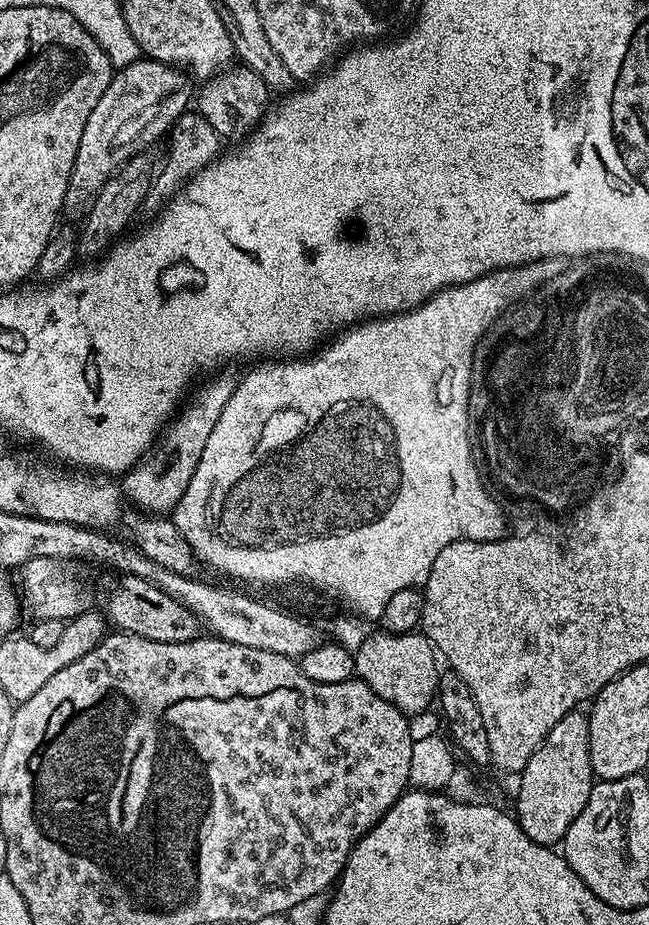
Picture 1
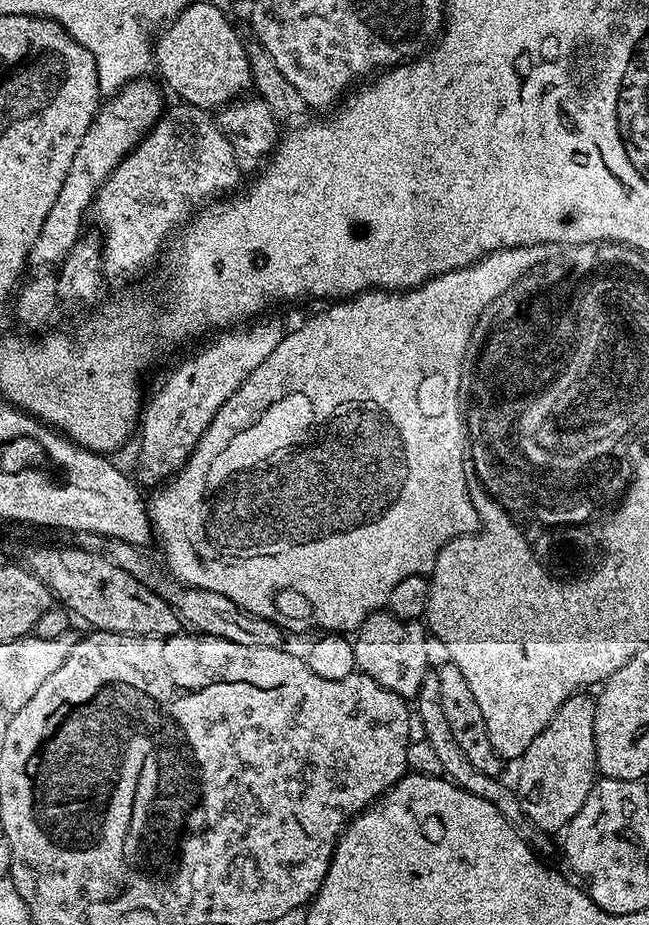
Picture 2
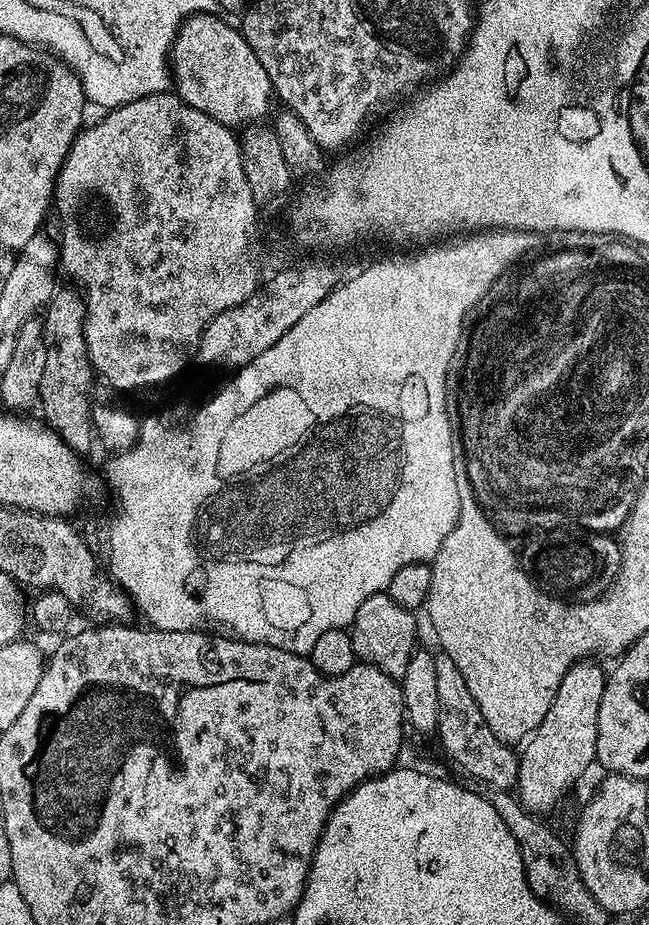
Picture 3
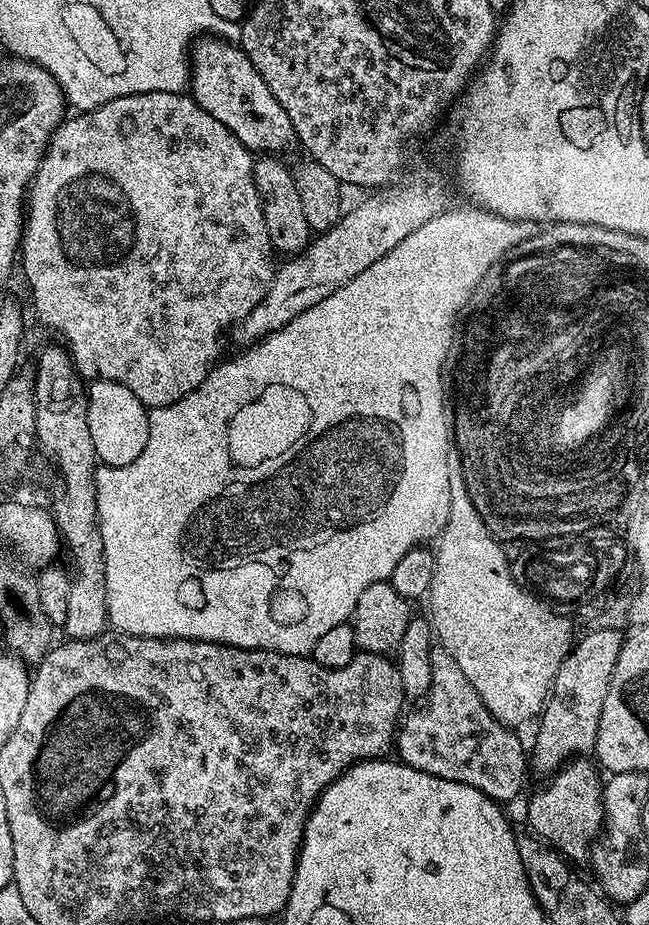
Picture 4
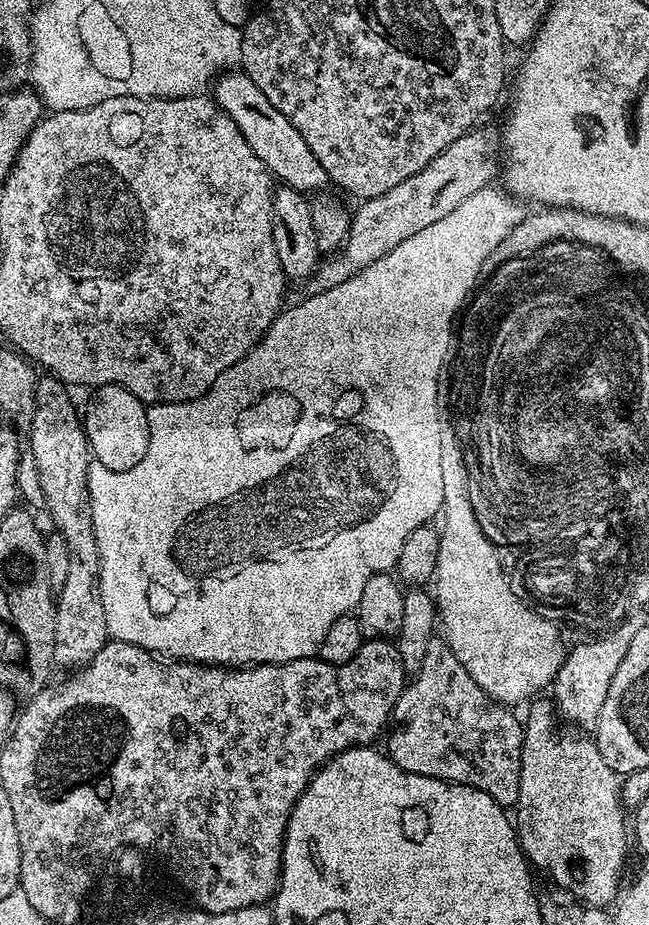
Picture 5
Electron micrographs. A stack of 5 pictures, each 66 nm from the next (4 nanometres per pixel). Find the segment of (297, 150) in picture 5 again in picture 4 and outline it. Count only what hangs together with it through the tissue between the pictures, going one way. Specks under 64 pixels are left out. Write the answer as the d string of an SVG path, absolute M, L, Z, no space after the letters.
M200 38L190 49L190 95L206 110L218 118L248 147L253 154L284 154L296 140L290 114L282 110L278 98L270 94L270 86L258 74L254 62L235 43L219 38Z

